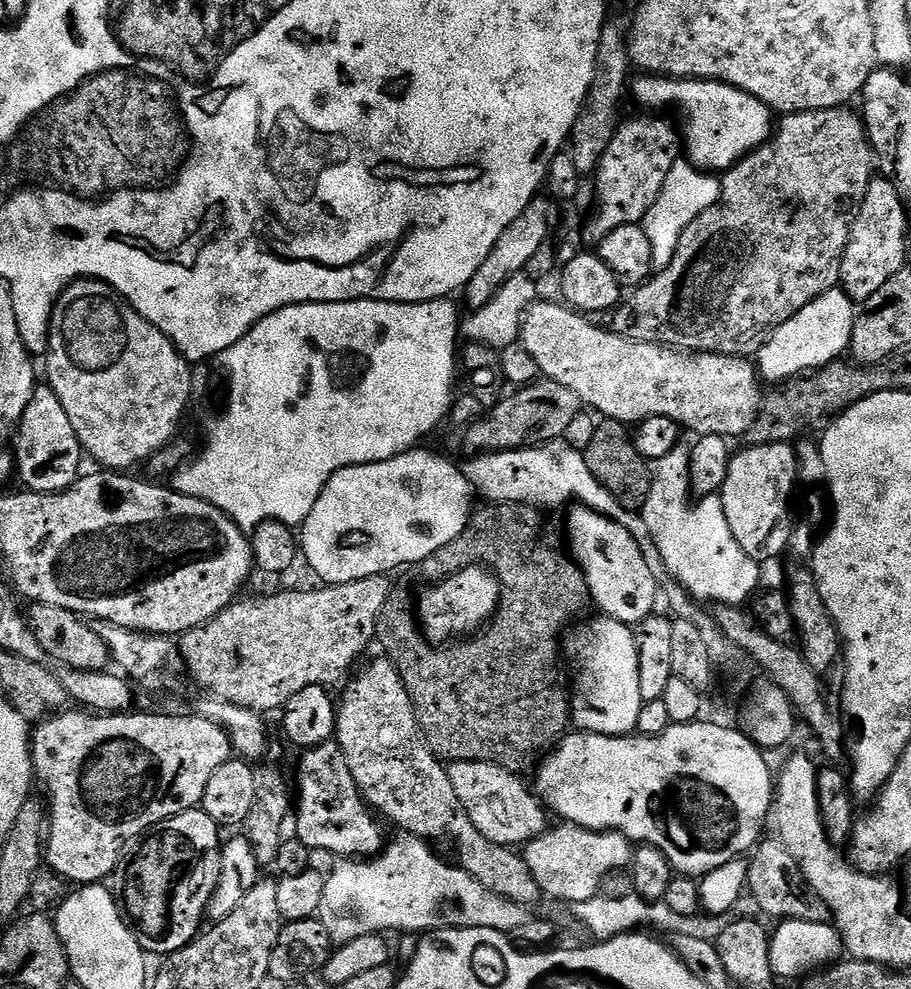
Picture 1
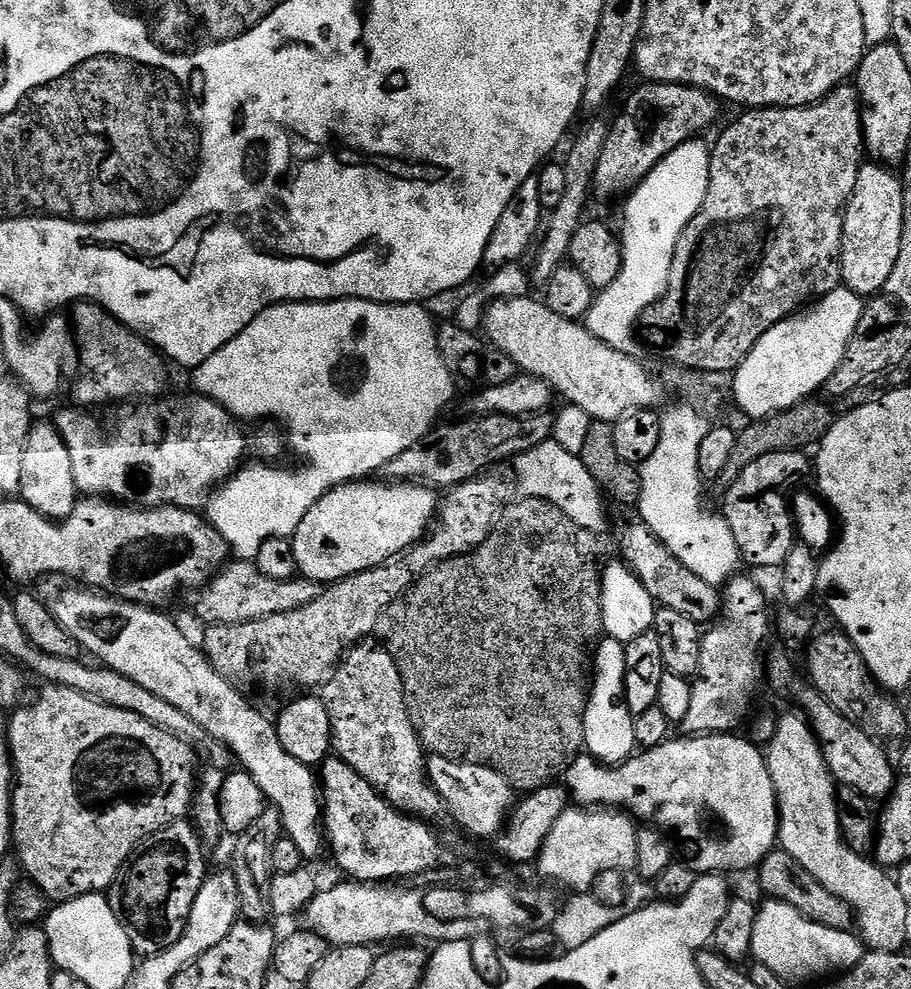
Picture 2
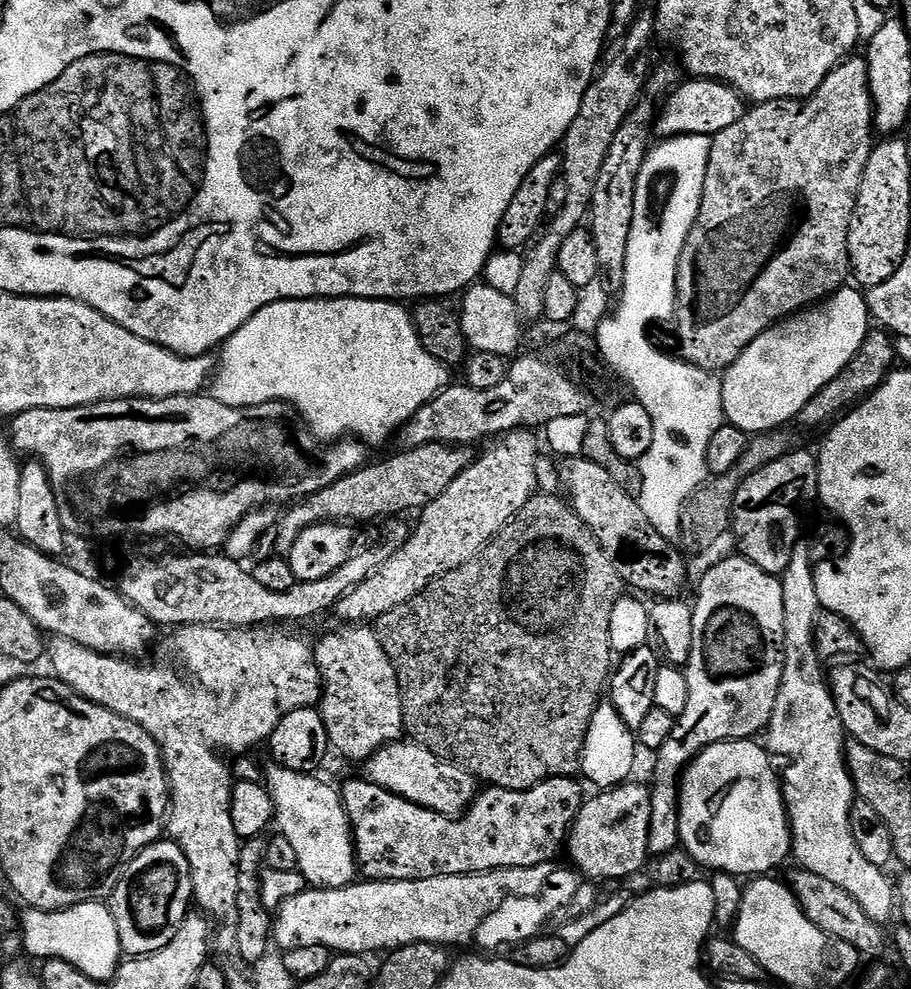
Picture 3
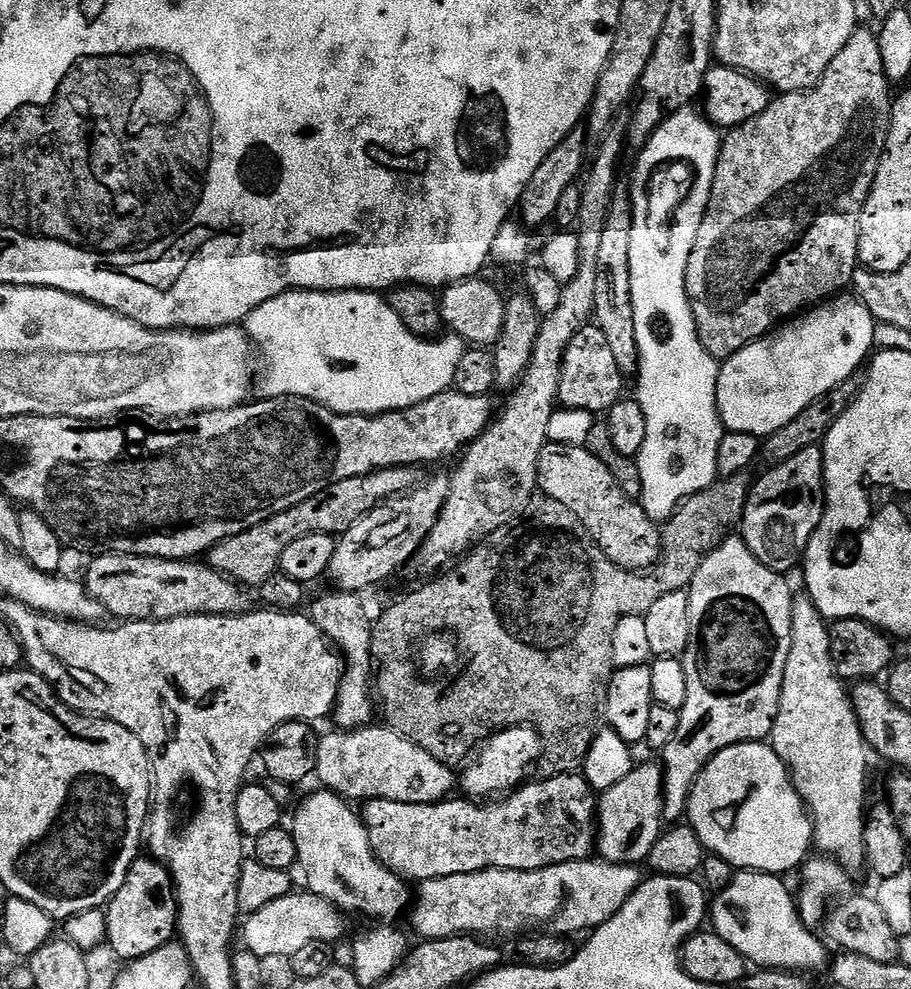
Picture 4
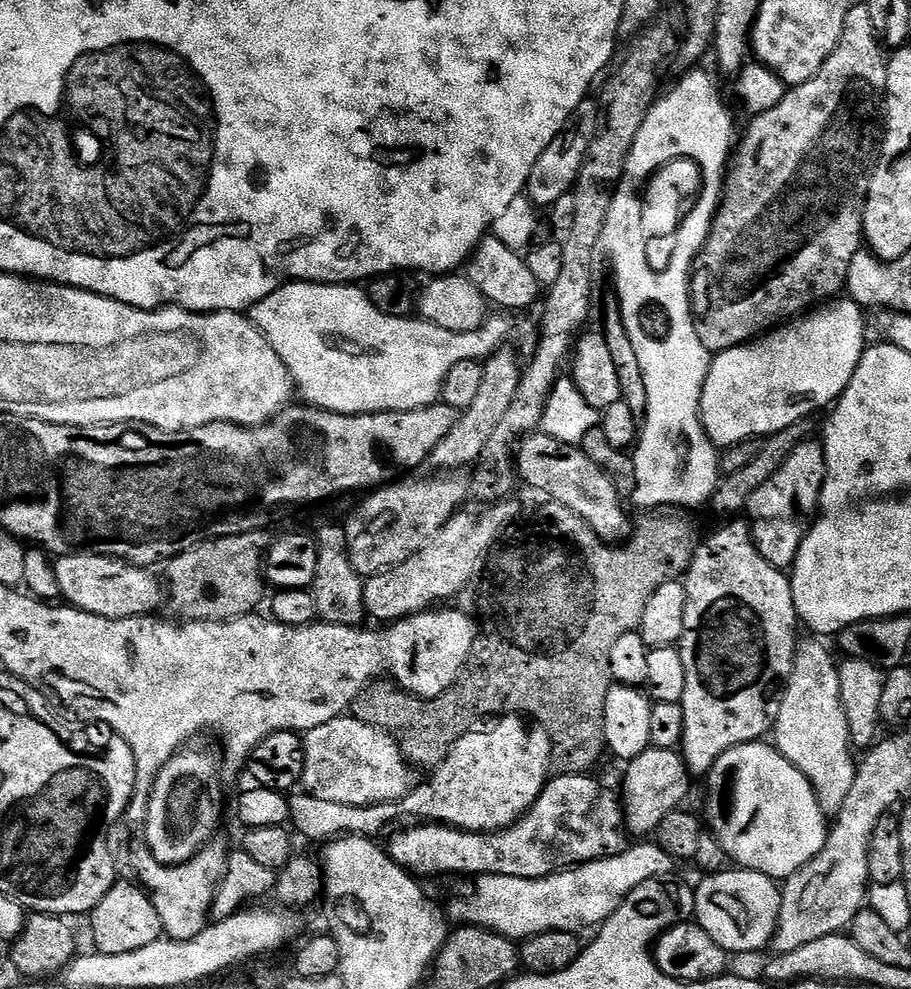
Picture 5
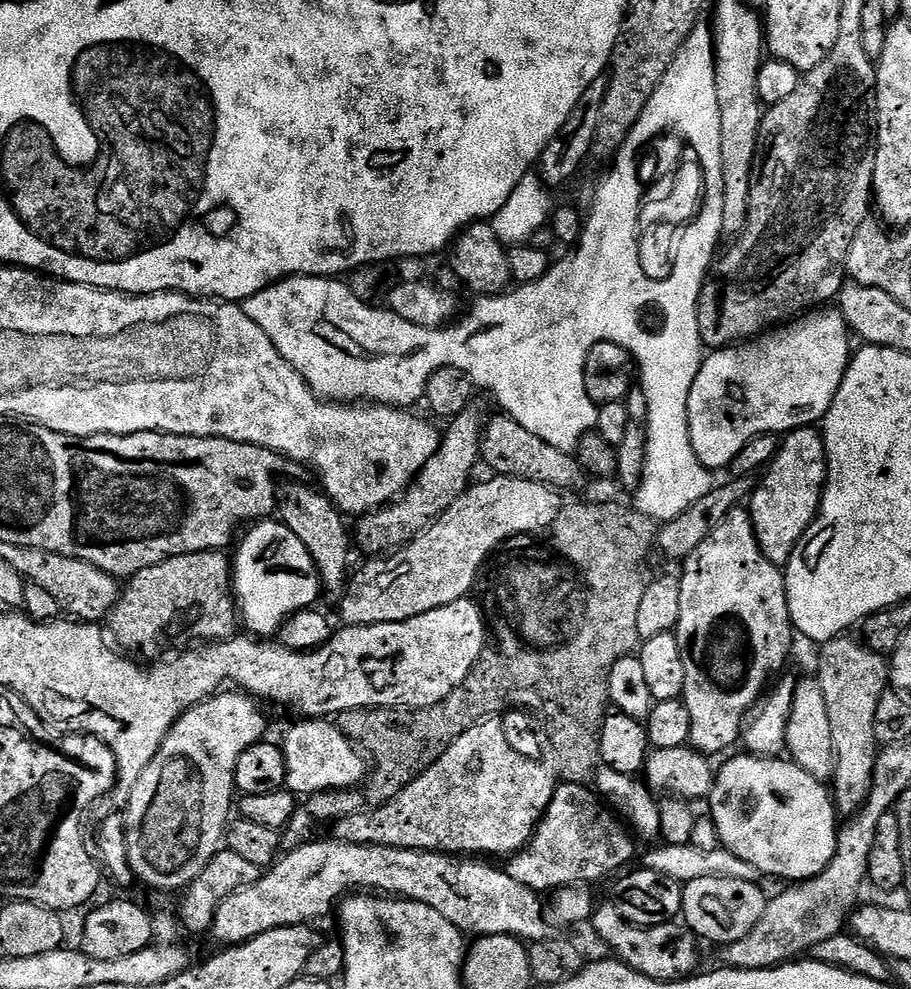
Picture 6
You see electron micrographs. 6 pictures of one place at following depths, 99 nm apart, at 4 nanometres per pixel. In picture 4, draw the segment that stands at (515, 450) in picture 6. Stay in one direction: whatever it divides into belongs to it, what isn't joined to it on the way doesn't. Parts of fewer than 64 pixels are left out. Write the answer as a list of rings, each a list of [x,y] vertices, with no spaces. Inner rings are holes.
[[[574,444],[544,445],[538,458],[539,491],[544,496],[562,502],[578,522],[587,530],[588,536],[600,547],[602,554],[620,568],[629,572],[643,573],[651,569],[662,555],[662,532],[657,521],[646,514],[643,504],[627,497],[619,482],[594,455],[583,446]]]

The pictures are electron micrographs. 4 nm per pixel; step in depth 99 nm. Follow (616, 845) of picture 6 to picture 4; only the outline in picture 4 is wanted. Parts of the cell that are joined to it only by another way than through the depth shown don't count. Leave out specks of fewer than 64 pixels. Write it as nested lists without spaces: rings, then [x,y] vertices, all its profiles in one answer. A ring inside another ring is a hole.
[[[580,774],[567,776],[549,776],[547,778],[533,779],[523,786],[507,793],[503,798],[493,799],[491,802],[477,802],[472,798],[449,798],[438,804],[407,804],[406,802],[390,802],[389,800],[369,800],[363,805],[362,819],[366,830],[370,834],[370,846],[376,855],[376,861],[389,868],[395,876],[399,876],[405,882],[423,882],[434,878],[446,878],[454,874],[474,874],[487,868],[501,868],[502,870],[542,870],[546,866],[558,866],[562,862],[574,862],[575,860],[587,860],[593,855],[596,848],[598,835],[598,796],[589,786],[588,781]]]

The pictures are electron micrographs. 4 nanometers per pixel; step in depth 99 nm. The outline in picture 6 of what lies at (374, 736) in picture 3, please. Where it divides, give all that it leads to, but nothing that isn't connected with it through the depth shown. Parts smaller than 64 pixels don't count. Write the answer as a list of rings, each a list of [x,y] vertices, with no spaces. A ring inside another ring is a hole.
[[[281,483],[278,488],[278,516],[287,528],[294,530],[294,534],[298,534],[298,538],[302,538],[306,550],[310,550],[310,558],[314,558],[316,569],[320,572],[320,586],[326,596],[329,596],[333,602],[339,601],[344,595],[344,589],[348,587],[350,579],[348,563],[352,560],[352,552],[354,553],[354,540],[350,535],[349,525],[348,528],[344,525],[346,523],[344,513],[319,487],[311,488],[308,484]]]

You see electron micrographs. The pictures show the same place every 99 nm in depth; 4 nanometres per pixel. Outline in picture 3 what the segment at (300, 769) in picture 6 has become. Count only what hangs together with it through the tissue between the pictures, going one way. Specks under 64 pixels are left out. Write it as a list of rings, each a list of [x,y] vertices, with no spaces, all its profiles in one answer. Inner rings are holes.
[[[397,742],[388,744],[366,762],[366,779],[392,792],[395,796],[406,798],[423,808],[434,810],[443,816],[459,816],[465,812],[478,795],[478,781],[465,768],[440,760],[430,750],[420,744]]]

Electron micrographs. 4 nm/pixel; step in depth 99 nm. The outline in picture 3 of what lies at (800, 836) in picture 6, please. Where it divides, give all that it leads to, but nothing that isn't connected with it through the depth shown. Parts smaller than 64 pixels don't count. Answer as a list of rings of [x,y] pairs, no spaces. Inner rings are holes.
[[[755,739],[750,740],[727,740],[721,744],[715,744],[702,751],[694,757],[692,763],[684,769],[682,787],[680,790],[680,843],[685,852],[689,852],[704,870],[715,870],[717,872],[729,872],[737,878],[757,878],[765,874],[775,873],[774,870],[783,862],[789,859],[792,851],[792,827],[788,824],[788,807],[784,805],[784,794],[781,781],[778,779],[778,772],[772,769],[773,761],[769,753],[763,747],[756,745]]]

